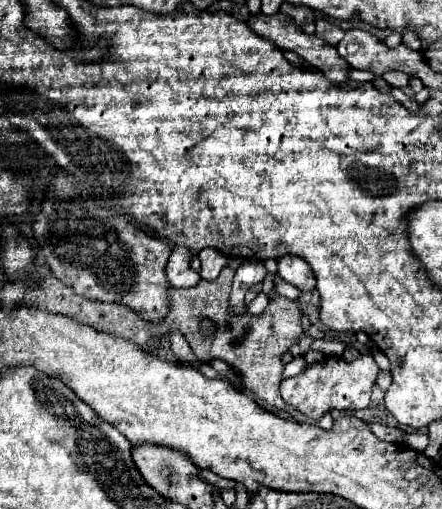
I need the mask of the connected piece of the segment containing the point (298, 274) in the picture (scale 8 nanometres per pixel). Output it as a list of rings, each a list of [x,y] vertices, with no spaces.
[[[286,255],[278,259],[278,275],[298,287],[300,291],[314,291],[316,289],[316,277],[310,269],[310,265],[296,257],[296,255]]]

